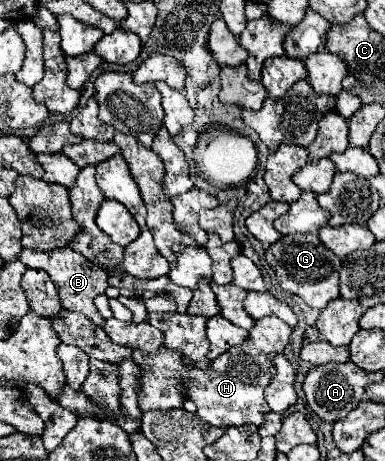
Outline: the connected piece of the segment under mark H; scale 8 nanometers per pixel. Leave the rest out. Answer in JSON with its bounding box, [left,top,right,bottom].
[186,316,292,428]

